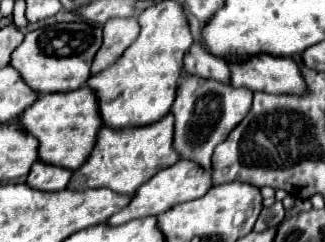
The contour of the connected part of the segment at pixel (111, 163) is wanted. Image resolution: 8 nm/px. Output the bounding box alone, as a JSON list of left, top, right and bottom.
[67,112,179,194]

